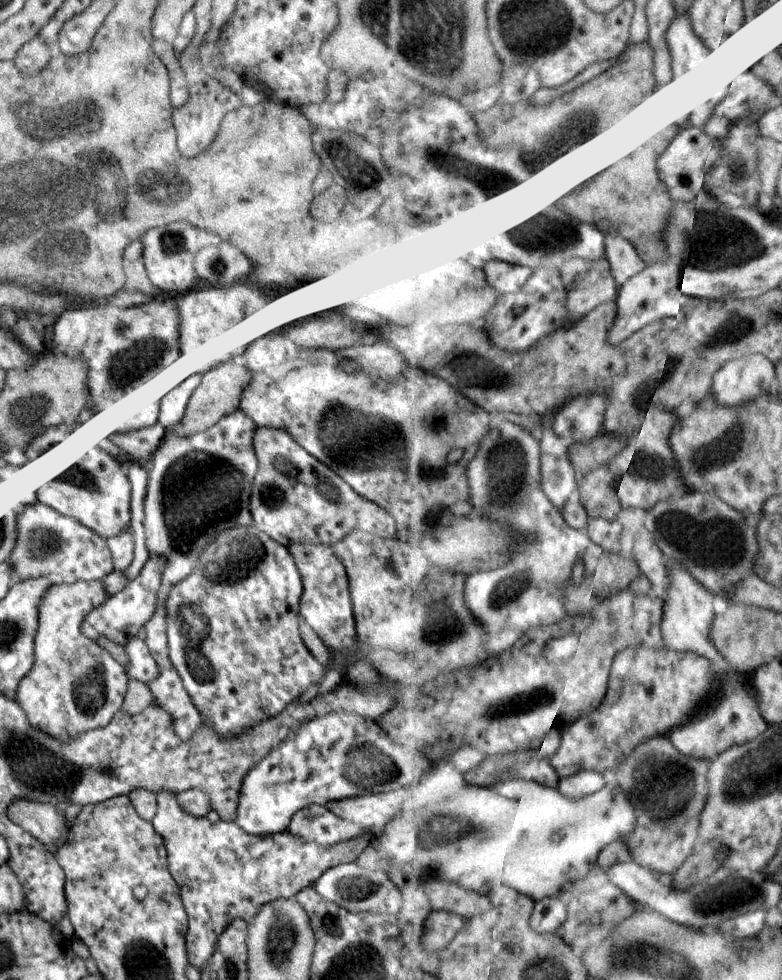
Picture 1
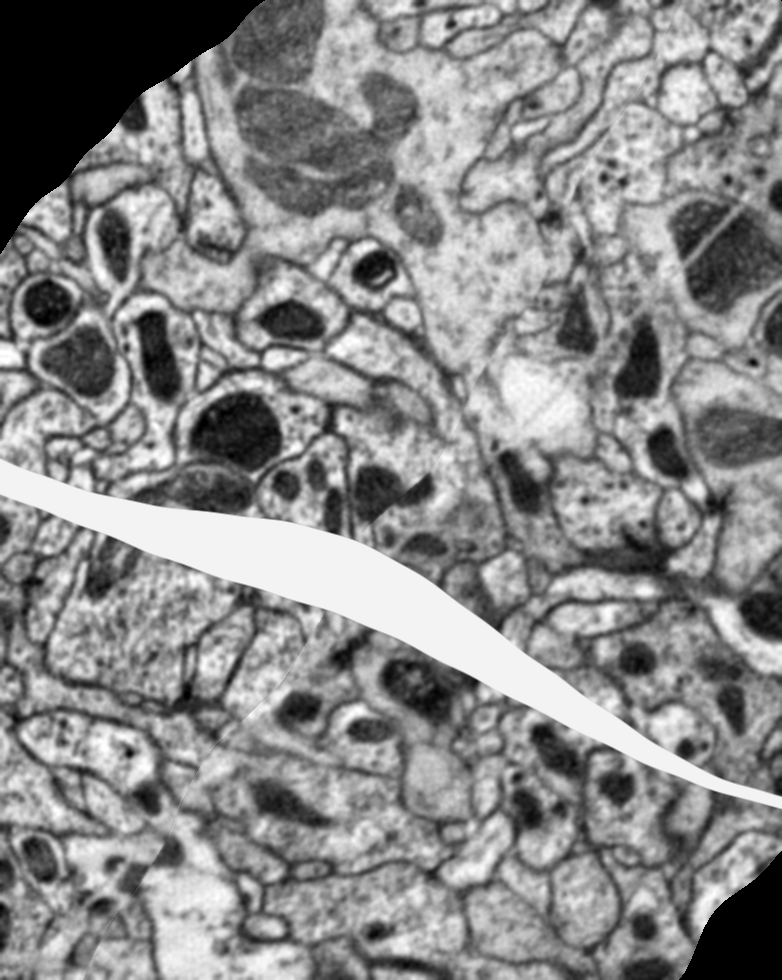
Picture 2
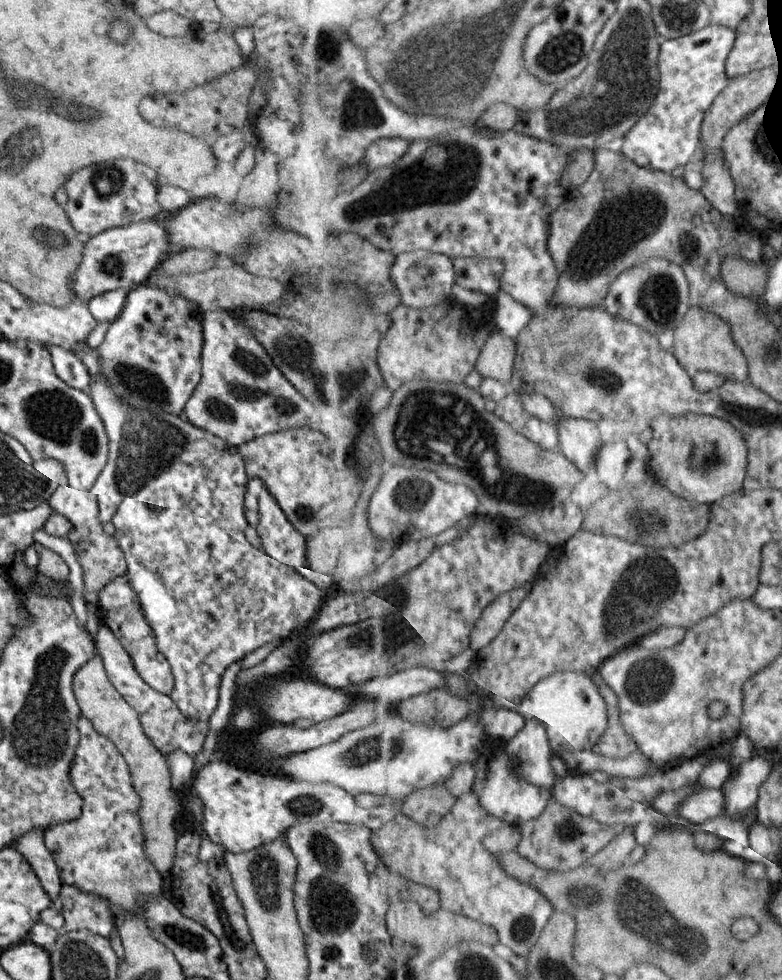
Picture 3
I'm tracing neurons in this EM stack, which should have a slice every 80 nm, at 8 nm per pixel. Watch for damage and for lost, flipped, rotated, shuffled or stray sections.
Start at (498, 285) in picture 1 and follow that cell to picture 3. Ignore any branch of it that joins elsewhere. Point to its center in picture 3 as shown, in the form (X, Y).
(382, 154)

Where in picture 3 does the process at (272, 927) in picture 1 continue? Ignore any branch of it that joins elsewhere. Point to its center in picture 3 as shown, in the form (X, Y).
(263, 880)

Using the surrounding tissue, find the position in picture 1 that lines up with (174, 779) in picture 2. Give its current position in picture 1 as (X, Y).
(390, 739)

